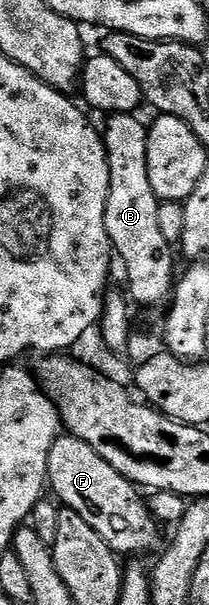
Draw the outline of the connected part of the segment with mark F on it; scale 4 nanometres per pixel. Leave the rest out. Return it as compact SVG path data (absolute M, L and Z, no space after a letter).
M69 434L59 435L48 454L46 479L49 491L54 491L65 507L76 510L76 514L80 514L80 518L84 518L84 522L108 542L113 552L123 557L134 556L137 552L150 552L157 546L163 529L151 514L143 493L124 478L124 474L112 470L112 466L88 446L88 442Z

